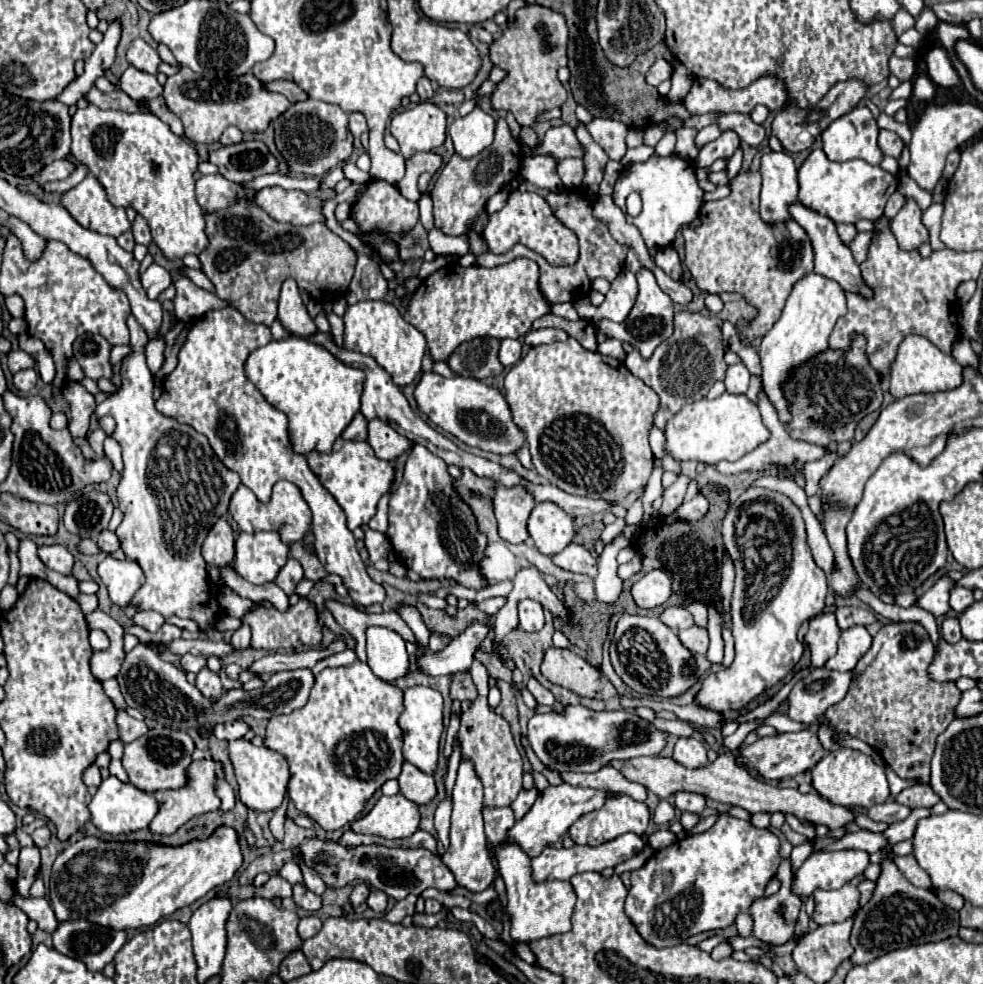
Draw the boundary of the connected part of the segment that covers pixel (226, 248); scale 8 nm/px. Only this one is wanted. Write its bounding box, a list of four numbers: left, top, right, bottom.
[198,200,358,326]

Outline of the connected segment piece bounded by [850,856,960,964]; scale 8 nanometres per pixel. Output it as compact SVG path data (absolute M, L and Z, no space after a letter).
M886 856L880 862L880 866L882 872L880 878L876 880L876 892L872 894L872 900L868 900L868 904L860 906L854 918L854 926L850 932L850 944L854 948L854 954L850 958L852 964L868 964L890 950L958 936L960 930L958 910L942 904L932 892L910 884L890 856Z

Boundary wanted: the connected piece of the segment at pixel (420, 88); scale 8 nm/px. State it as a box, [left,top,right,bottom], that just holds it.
[416,76,434,100]

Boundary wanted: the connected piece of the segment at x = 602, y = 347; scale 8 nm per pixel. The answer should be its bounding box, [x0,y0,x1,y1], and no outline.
[598,338,626,360]

